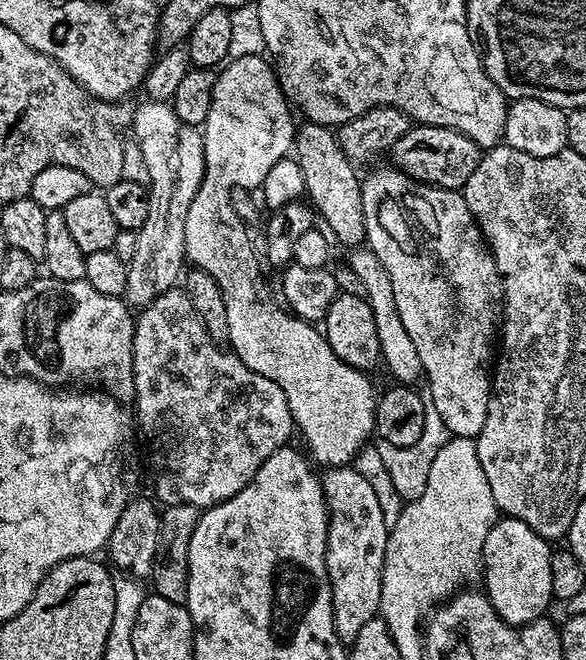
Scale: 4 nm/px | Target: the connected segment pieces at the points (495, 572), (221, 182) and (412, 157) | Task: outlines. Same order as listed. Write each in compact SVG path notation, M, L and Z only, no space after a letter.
M512 516L497 519L490 534L486 534L482 557L483 591L494 610L508 624L529 624L541 619L553 603L550 586L550 558L554 548L543 540L530 526Z
M259 55L232 58L219 69L214 98L210 102L210 114L202 125L205 172L186 216L185 254L195 267L210 274L210 278L218 282L218 290L222 290L222 303L226 305L227 343L231 351L235 352L242 363L250 366L254 374L270 378L270 382L274 382L280 387L282 394L286 394L292 423L298 429L299 435L300 432L304 435L311 459L317 465L320 463L328 468L343 468L353 463L356 455L373 435L376 426L377 389L372 389L372 384L364 377L367 375L363 371L342 362L342 358L338 358L338 354L330 350L328 340L315 323L302 320L276 304L273 289L268 289L268 284L260 273L261 257L257 249L256 252L252 249L248 228L240 221L240 216L232 205L232 188L259 189L266 174L270 174L274 162L285 159L294 148L297 125L292 124L293 109L288 97L280 89L280 77L276 75L275 67L267 59L262 59L264 58Z
M416 124L409 132L402 134L398 142L394 142L390 159L395 167L420 184L435 184L438 188L460 190L470 178L470 174L478 170L481 155L482 149L461 132L442 126Z

